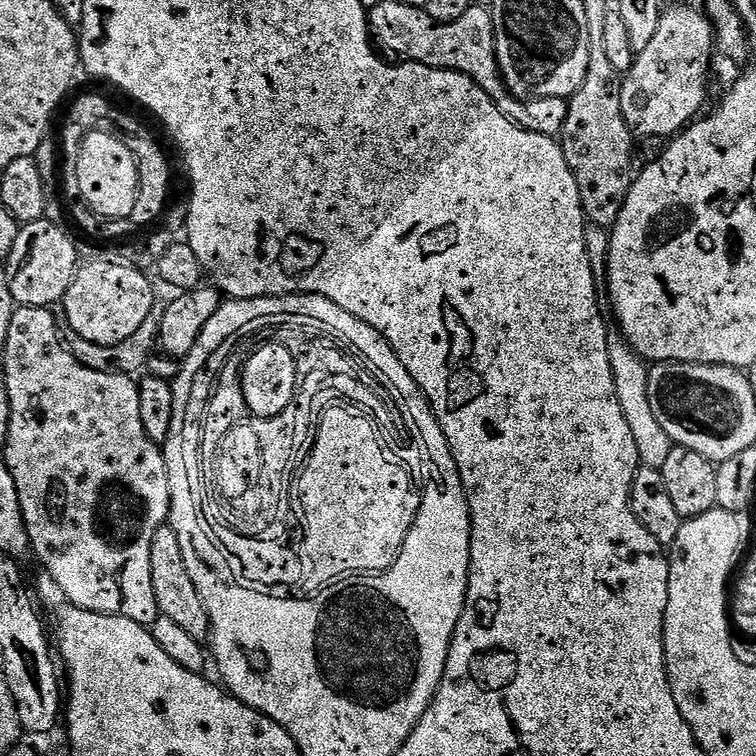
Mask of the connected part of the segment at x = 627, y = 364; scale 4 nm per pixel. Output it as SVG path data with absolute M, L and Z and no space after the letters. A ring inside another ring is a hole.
M618 330L608 333L608 353L610 354L610 370L614 374L614 390L618 394L618 406L622 406L622 418L630 426L630 434L634 434L634 446L638 446L638 458L646 468L666 466L666 458L673 448L670 434L662 430L658 418L654 418L654 410L650 406L650 390L648 389L649 365L628 345L624 335Z

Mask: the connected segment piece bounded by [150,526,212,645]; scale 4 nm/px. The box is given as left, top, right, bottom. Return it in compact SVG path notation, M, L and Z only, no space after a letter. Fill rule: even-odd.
M170 526L162 527L154 534L154 542L150 545L150 579L154 582L154 598L160 614L190 634L194 642L207 645L212 635L210 614L206 614L206 606L198 594L198 586L194 586L194 578L190 578L190 570L186 570L178 534L174 534Z

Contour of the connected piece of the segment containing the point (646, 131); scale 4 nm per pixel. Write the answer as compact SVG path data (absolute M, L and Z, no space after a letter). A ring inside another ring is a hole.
M684 2L684 4L674 5L673 8L665 7L661 11L654 38L651 38L644 50L635 53L632 68L619 85L622 114L637 137L672 138L697 119L696 111L703 106L704 95L708 92L708 67L712 64L712 56L714 57L712 24L699 8L694 8L691 3Z

